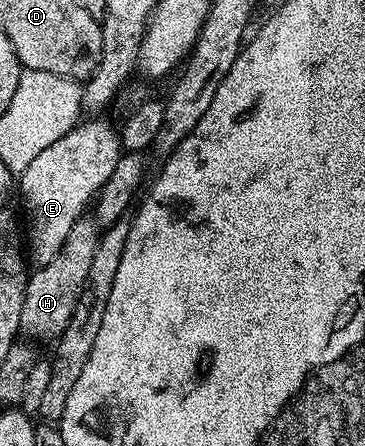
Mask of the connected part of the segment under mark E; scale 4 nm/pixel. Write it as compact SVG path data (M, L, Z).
M85 120L45 148L25 168L18 177L17 192L21 194L27 216L29 230L26 226L25 244L32 267L44 267L57 256L73 224L84 215L85 205L92 203L112 176L122 153L122 139L116 127L114 130L103 120Z

